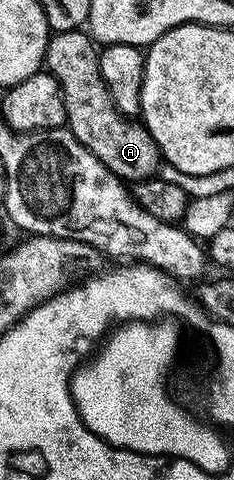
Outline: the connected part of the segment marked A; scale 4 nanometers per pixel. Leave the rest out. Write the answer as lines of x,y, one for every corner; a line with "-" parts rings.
81,29
54,32
45,52
44,68
61,88
68,132
73,133
87,151
96,155
114,175
129,183
142,181
158,172
163,158
155,139
151,139
144,124
122,117
113,106
103,83
98,46
88,32

